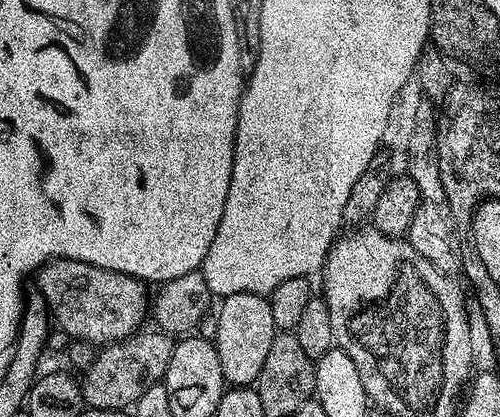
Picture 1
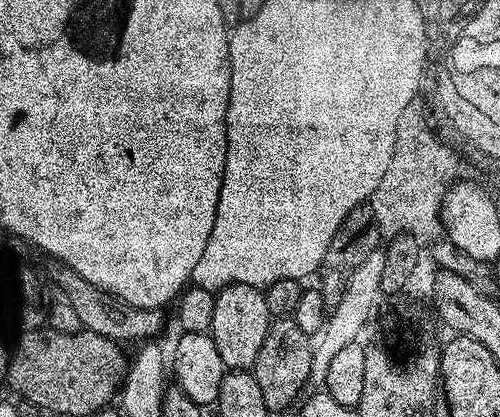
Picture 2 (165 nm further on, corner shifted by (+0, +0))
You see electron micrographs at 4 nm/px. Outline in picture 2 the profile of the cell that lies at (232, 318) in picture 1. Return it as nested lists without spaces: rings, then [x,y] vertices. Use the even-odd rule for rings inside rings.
[[[231,284],[215,293],[215,297],[210,335],[214,346],[218,346],[218,354],[222,357],[225,369],[251,369],[253,362],[258,358],[258,350],[262,350],[266,330],[274,319],[268,312],[263,291],[245,284]]]

